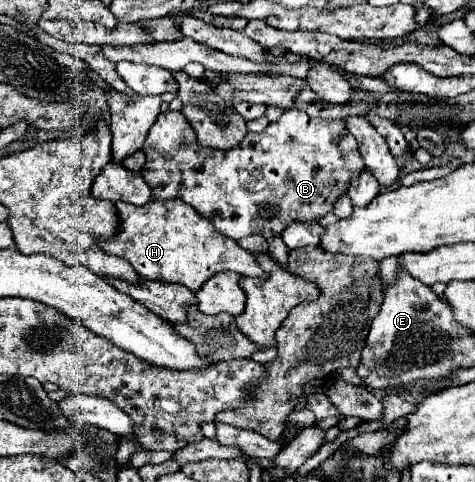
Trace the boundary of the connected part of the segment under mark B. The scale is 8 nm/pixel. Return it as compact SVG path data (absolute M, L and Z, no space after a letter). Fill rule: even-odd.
M285 110L283 116L277 120L277 122L271 122L261 134L247 134L235 148L231 150L215 150L215 148L207 148L207 146L199 146L197 142L197 134L193 130L193 126L187 122L187 118L181 114L181 112L161 112L159 118L155 120L155 126L149 130L147 138L145 138L145 144L143 144L143 152L145 152L145 166L141 170L141 176L143 180L151 186L151 192L153 192L153 198L155 200L175 200L175 198L181 198L183 202L191 204L199 216L207 218L213 222L213 226L227 238L233 238L233 240L241 240L249 234L261 234L265 238L271 238L271 236L279 236L293 220L301 220L301 222L313 222L315 218L327 214L333 210L333 204L337 202L339 196L343 196L347 192L347 186L349 186L349 180L353 176L357 176L363 168L363 158L357 150L357 140L355 136L345 128L345 120L323 120L323 118L311 118L307 116L305 112L299 112L299 110Z

